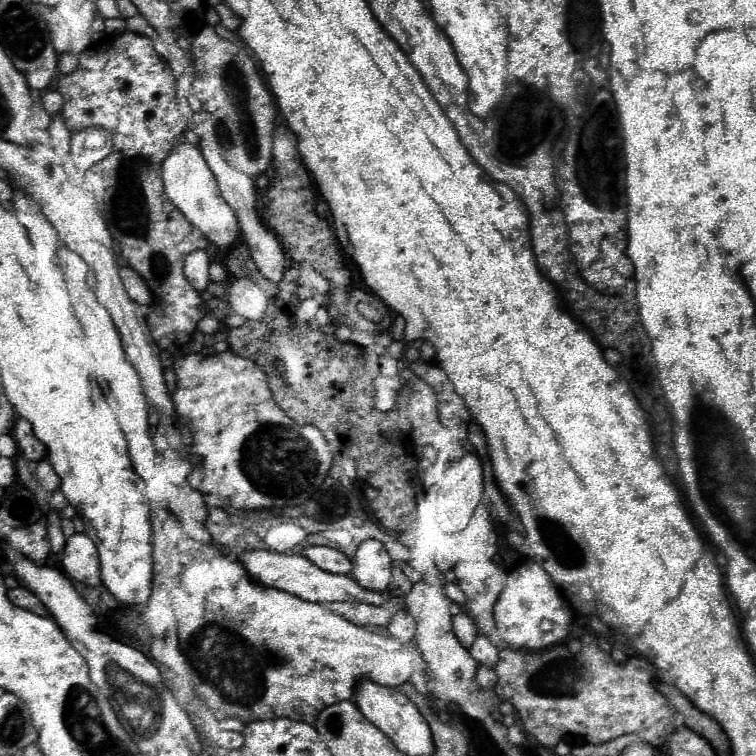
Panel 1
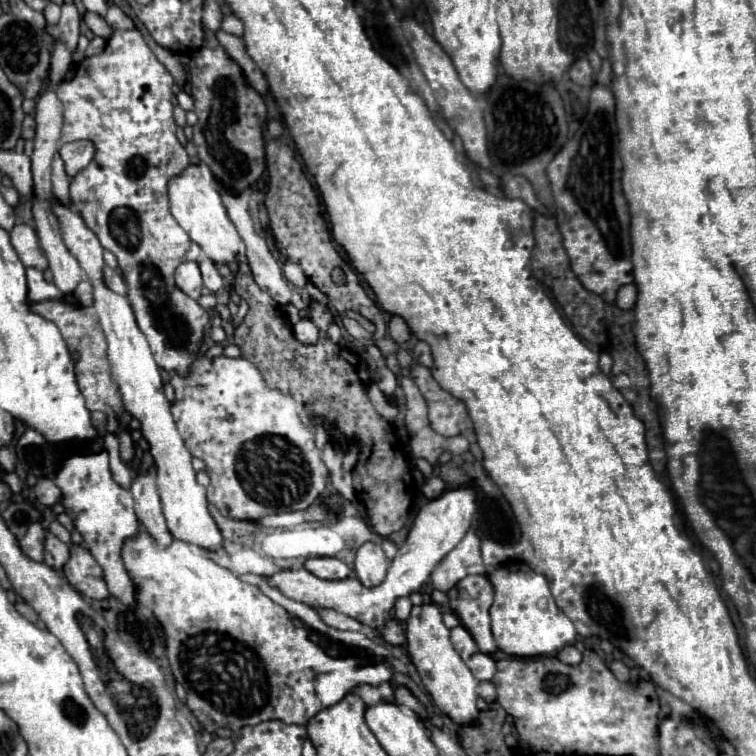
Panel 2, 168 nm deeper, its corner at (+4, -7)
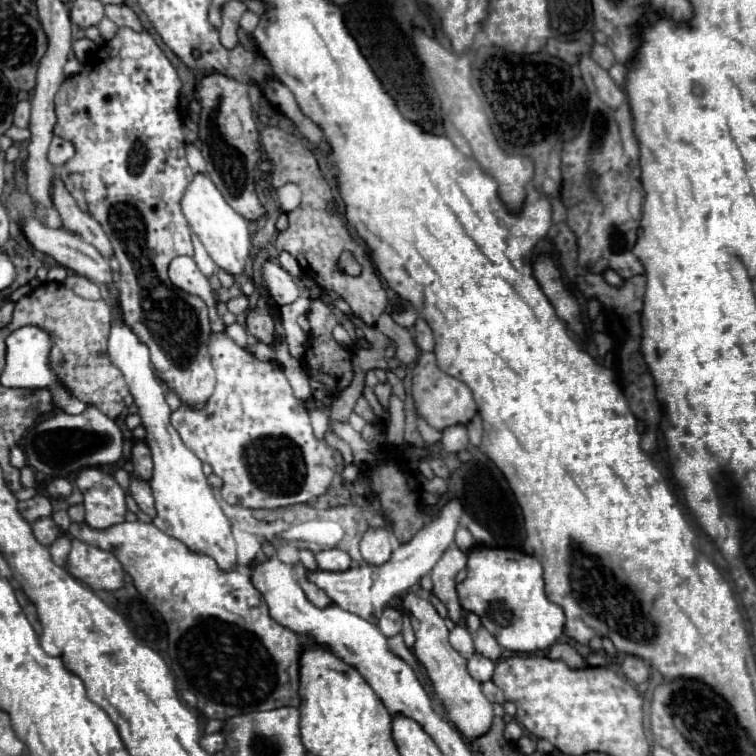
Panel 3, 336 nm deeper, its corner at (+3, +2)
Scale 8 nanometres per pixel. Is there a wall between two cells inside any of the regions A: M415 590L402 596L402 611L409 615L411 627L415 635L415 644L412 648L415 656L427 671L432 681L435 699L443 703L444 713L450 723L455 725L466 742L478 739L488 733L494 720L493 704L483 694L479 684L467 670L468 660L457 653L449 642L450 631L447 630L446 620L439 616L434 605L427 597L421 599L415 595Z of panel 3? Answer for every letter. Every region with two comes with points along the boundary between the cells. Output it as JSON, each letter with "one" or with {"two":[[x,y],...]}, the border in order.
{"A":"one"}

